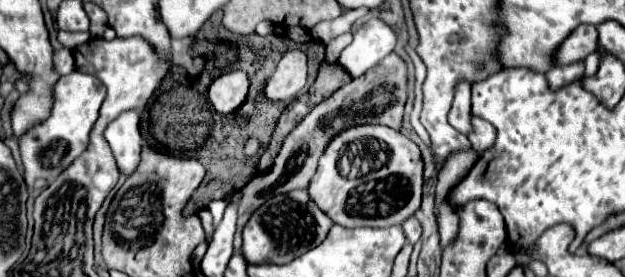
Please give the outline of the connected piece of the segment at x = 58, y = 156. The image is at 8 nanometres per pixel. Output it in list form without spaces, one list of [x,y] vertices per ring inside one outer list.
[[[73,71],[63,75],[55,85],[55,103],[47,121],[35,125],[19,141],[21,159],[25,167],[25,181],[31,185],[35,179],[53,181],[61,171],[67,169],[89,145],[89,133],[99,117],[99,107],[105,99],[105,85],[95,83],[97,77]]]

